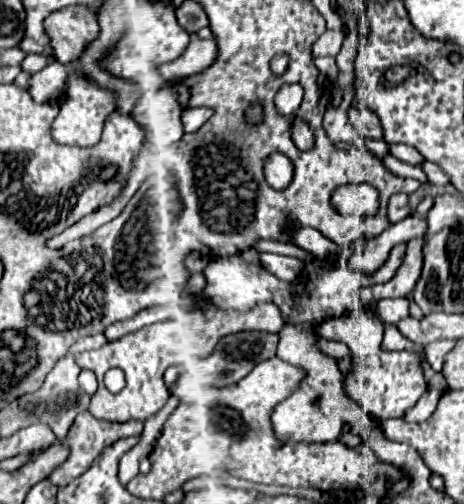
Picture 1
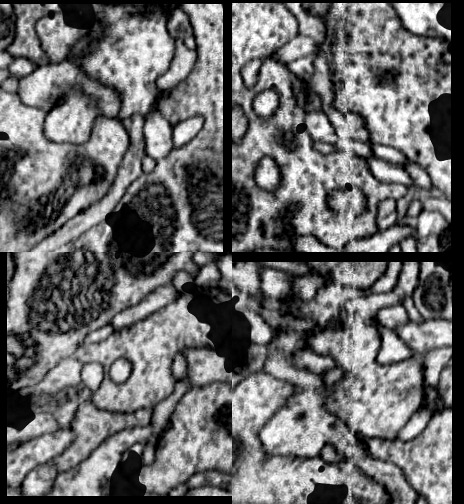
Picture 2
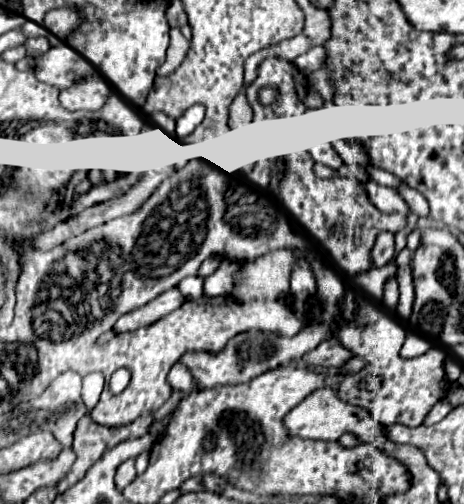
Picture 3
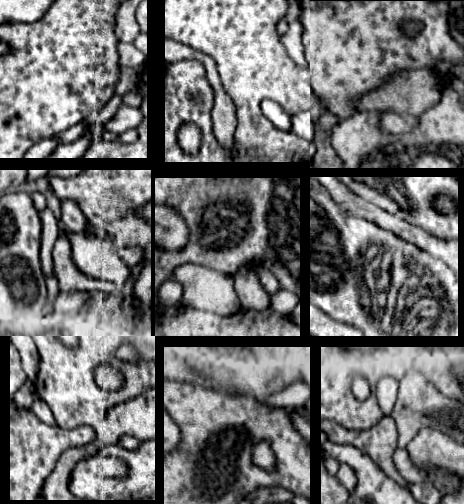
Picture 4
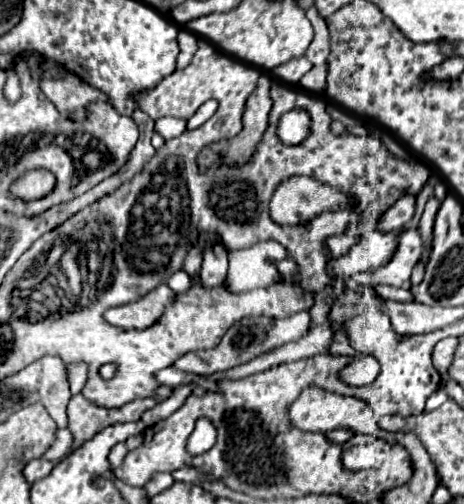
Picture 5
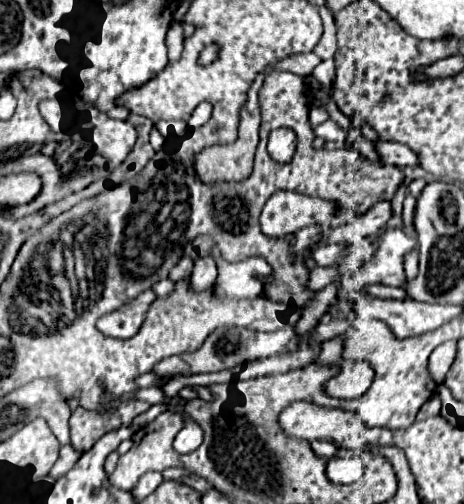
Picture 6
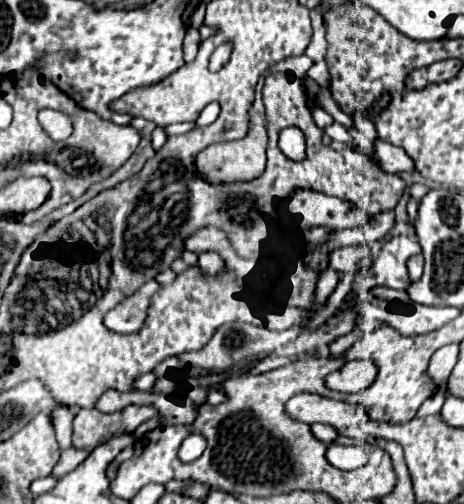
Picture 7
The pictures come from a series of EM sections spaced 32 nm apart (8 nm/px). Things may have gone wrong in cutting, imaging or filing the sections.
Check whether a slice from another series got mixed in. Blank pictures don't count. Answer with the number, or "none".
none

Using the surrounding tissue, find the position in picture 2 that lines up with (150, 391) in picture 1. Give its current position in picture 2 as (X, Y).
(159, 379)

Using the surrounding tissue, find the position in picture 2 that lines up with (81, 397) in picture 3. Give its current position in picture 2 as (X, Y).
(80, 383)

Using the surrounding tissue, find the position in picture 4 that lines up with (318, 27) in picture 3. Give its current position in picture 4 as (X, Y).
(124, 23)

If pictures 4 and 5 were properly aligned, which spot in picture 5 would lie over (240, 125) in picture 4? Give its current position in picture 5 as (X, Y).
(238, 121)

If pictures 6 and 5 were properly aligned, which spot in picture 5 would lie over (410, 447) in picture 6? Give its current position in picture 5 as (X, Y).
(424, 433)

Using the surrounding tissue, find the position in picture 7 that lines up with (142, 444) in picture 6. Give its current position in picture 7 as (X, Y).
(146, 454)

